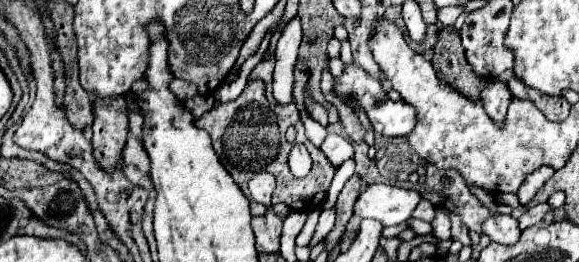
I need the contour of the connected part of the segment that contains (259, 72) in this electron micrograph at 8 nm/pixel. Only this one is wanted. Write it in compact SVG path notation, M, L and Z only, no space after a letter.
M269 57L269 59L265 59L265 61L261 61L253 71L251 71L251 75L249 75L249 81L255 81L255 79L261 79L263 83L265 83L265 87L267 87L267 99L269 99L269 103L277 103L275 99L273 99L273 93L271 93L271 79L273 79L273 57Z

